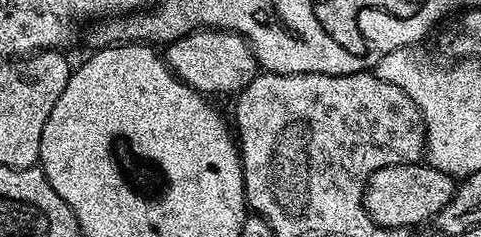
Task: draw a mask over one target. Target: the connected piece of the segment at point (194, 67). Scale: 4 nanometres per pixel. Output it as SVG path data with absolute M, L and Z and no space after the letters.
M200 28L172 40L161 52L163 61L167 63L173 75L185 81L191 88L204 94L211 92L231 92L238 94L260 71L259 63L244 36L235 32L224 32L221 28Z

